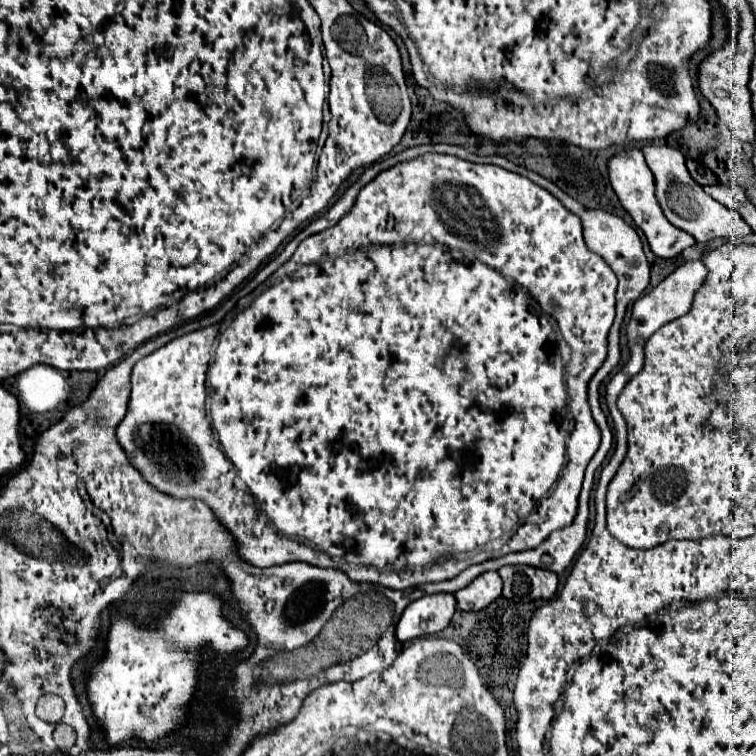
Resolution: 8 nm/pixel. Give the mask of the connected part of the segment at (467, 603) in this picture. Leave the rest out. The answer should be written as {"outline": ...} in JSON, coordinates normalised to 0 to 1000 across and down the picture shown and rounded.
{"outline":[[[656,755],[632,761],[619,776],[603,782],[603,798],[611,808],[635,808],[659,792],[664,784],[664,766]]]}

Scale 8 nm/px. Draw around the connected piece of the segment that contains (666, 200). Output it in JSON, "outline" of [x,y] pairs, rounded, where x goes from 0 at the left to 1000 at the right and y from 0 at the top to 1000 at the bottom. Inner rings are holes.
{"outline":[[[852,189],[849,200],[852,200],[854,216],[868,237],[868,263],[876,274],[876,282],[884,287],[884,292],[889,298],[913,308],[926,321],[934,321],[944,313],[984,313],[992,308],[992,300],[974,279],[960,276],[955,269],[944,266],[913,234],[910,224],[905,218],[905,205],[897,197],[881,192],[881,189]]]}

